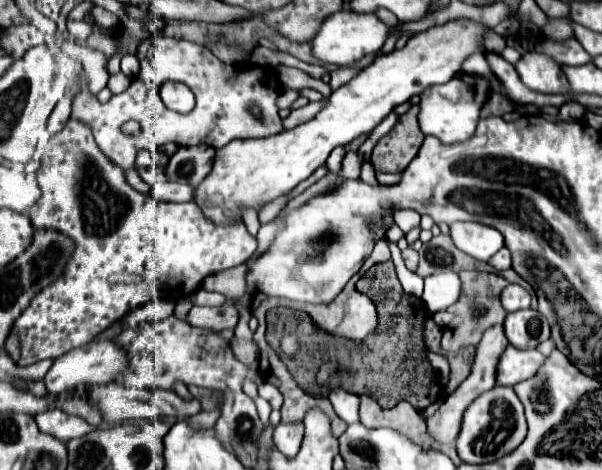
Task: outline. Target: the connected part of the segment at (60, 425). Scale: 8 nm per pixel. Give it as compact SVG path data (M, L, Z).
M46 410L42 414L36 414L36 424L42 432L46 432L62 442L68 442L72 438L80 438L80 436L94 430L94 426L90 426L80 416L64 414L58 410Z

